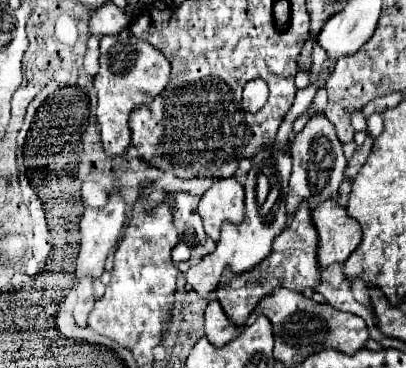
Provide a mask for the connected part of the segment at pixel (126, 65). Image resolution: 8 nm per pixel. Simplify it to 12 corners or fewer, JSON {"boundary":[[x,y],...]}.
{"boundary":[[123,30],[101,36],[97,122],[107,156],[129,114],[169,84],[169,60]]}

